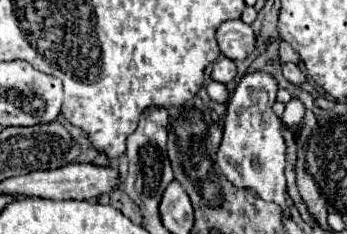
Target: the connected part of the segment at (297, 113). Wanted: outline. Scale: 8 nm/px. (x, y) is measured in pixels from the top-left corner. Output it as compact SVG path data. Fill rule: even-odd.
M293 98L293 100L289 100L289 102L285 104L285 114L283 114L281 120L289 126L291 132L299 132L303 116L305 116L305 106L303 106L303 102L301 102L299 98Z

